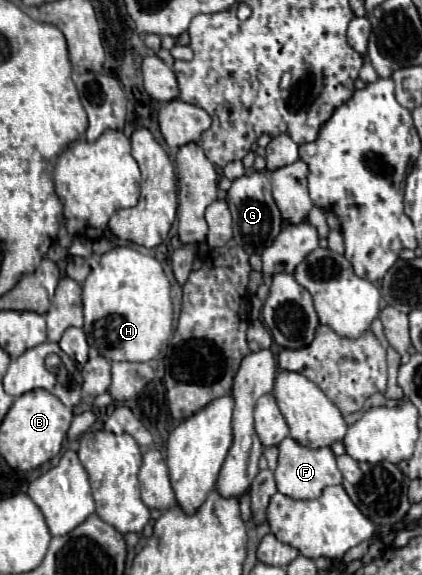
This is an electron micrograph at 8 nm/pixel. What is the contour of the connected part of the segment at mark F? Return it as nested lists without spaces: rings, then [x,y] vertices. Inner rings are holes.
[[[286,437],[280,445],[280,455],[278,455],[278,467],[274,471],[278,491],[292,497],[292,499],[316,499],[320,497],[322,489],[328,485],[340,485],[342,475],[336,467],[336,457],[330,447],[320,447],[320,449],[310,449],[300,443],[296,443],[292,437]]]

